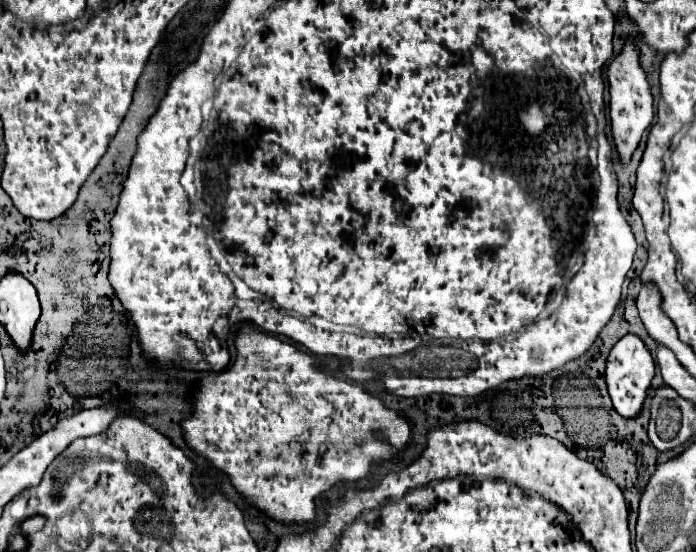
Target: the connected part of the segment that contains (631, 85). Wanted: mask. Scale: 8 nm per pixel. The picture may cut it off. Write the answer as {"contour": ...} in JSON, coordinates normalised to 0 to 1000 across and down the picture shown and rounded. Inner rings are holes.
{"contour":[[[907,65],[898,72],[892,94],[881,105],[872,127],[872,145],[875,145],[875,221],[878,221],[878,243],[881,257],[892,290],[892,301],[901,301],[907,293],[907,283],[912,268],[921,257],[924,239],[932,232],[938,217],[938,170],[935,170],[935,152],[930,145],[930,134],[918,112],[921,91],[915,72]]]}

